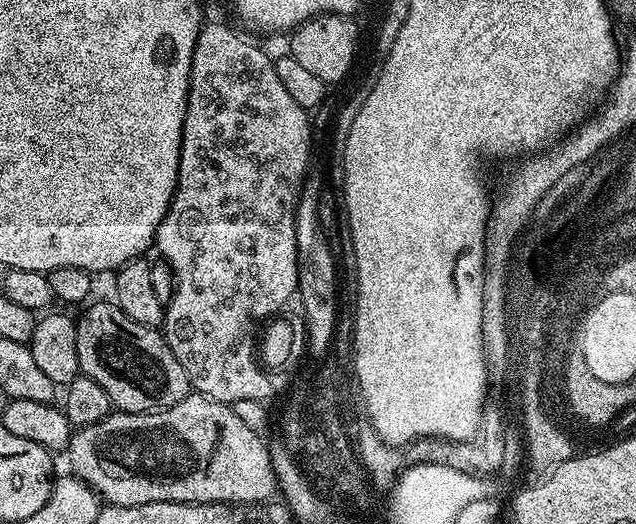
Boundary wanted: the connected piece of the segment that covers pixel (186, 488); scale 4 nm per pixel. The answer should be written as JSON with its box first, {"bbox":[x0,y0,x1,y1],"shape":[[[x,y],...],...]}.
{"bbox":[64,394,276,507],"shape":[[[191,394],[186,396],[176,406],[165,408],[163,412],[120,412],[111,411],[110,415],[104,417],[100,422],[96,422],[87,428],[77,429],[70,437],[70,443],[64,449],[64,457],[70,463],[69,471],[77,476],[86,487],[97,492],[99,497],[107,505],[116,507],[143,506],[144,503],[184,503],[184,504],[226,504],[243,506],[242,504],[258,504],[261,500],[266,500],[270,495],[275,495],[276,481],[274,479],[274,468],[270,461],[270,450],[267,441],[261,435],[248,430],[240,418],[233,413],[231,405],[221,404],[215,400],[210,400],[207,396]]]}

